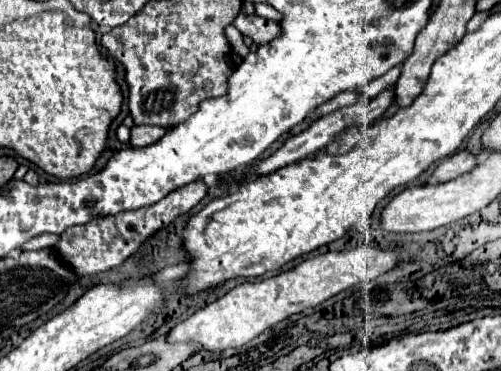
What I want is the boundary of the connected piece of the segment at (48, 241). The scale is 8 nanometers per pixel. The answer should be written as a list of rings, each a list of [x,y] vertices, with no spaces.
[[[42,233],[34,239],[30,239],[28,243],[24,243],[20,249],[22,251],[28,251],[28,249],[52,249],[58,241],[58,235],[52,235],[52,233]]]

